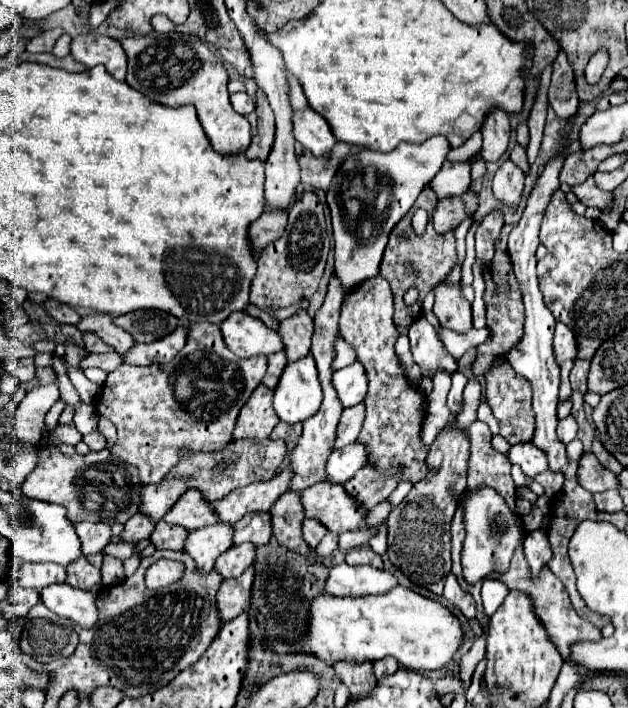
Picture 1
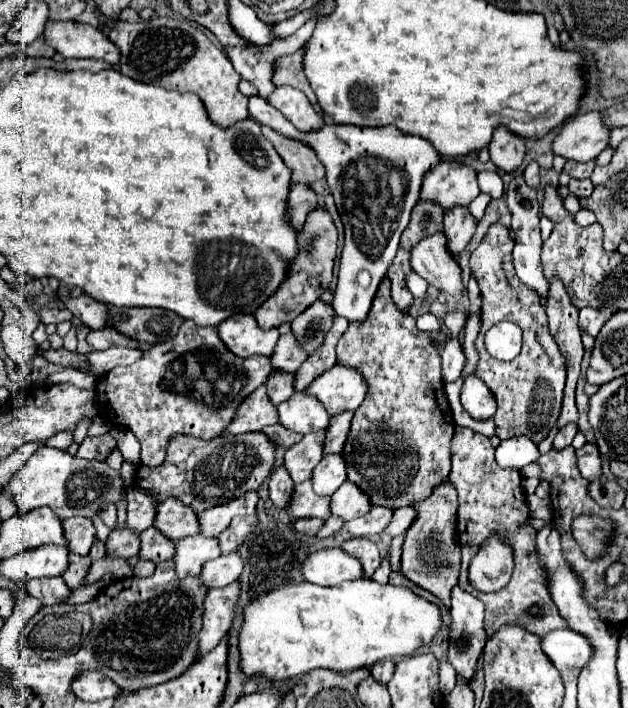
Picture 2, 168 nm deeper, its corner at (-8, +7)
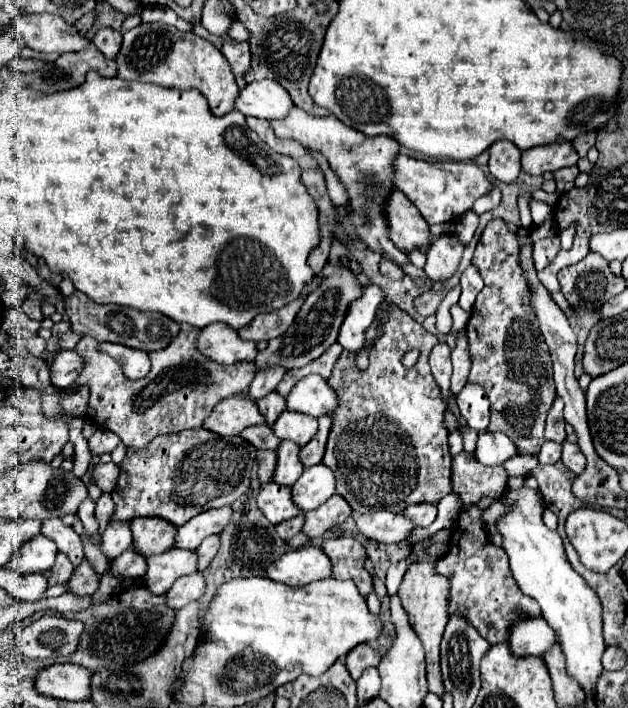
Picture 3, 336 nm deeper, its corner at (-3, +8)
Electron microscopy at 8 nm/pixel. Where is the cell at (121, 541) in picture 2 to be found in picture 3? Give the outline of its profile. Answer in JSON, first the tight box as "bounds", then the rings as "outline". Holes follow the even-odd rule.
{"bounds":[69,557,101,595],"outline":[[[85,557],[83,563],[75,569],[71,581],[69,581],[69,591],[75,591],[79,595],[93,595],[101,583],[101,577]]]}

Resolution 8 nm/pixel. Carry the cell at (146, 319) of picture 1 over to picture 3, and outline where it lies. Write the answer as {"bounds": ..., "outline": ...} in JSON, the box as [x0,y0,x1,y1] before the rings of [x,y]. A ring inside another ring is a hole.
{"bounds":[65,291,179,351],"outline":[[[75,291],[71,297],[65,297],[65,311],[73,325],[73,331],[79,335],[89,335],[97,341],[113,341],[123,343],[141,351],[163,349],[171,343],[171,339],[179,331],[179,323],[161,315],[161,313],[143,313],[135,309],[127,309],[121,305],[99,305],[87,299],[87,295]]]}

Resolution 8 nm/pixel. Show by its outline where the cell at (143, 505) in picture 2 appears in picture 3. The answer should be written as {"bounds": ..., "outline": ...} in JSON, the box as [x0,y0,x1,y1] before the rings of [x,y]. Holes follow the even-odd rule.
{"bounds":[103,521,131,557],"outline":[[[111,521],[103,533],[105,557],[119,557],[131,545],[131,523]]]}

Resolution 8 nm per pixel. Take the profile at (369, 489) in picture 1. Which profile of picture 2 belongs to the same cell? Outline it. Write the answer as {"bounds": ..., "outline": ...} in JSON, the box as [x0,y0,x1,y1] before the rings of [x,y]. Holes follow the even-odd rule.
{"bounds":[330,482,370,522],"outline":[[[344,482],[342,488],[338,492],[334,492],[334,496],[332,496],[330,512],[332,512],[332,516],[342,518],[344,522],[364,516],[370,512],[368,496],[364,496],[364,492],[360,492],[360,488],[356,488],[356,484]]]}

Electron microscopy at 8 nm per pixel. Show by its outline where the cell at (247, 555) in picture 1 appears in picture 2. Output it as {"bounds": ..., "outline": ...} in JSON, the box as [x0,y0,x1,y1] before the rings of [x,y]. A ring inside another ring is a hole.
{"bounds":[200,552,244,588],"outline":[[[230,552],[228,556],[218,556],[216,560],[210,560],[204,564],[200,572],[200,580],[206,588],[224,588],[238,580],[244,564],[240,560],[238,552]]]}

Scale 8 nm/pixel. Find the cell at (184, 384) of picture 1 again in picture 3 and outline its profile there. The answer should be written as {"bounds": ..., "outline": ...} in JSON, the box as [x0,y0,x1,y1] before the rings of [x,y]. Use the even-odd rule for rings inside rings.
{"bounds":[75,323,255,447],"outline":[[[181,323],[179,335],[161,351],[151,351],[151,371],[143,379],[127,379],[123,369],[111,355],[97,351],[97,341],[83,337],[75,351],[85,357],[85,367],[79,375],[77,385],[91,389],[87,417],[103,427],[117,433],[125,447],[147,447],[151,439],[161,433],[179,433],[185,429],[203,427],[203,419],[211,415],[215,403],[247,391],[255,377],[255,361],[243,361],[235,365],[211,363],[205,355],[199,355],[195,341],[201,329]]]}

